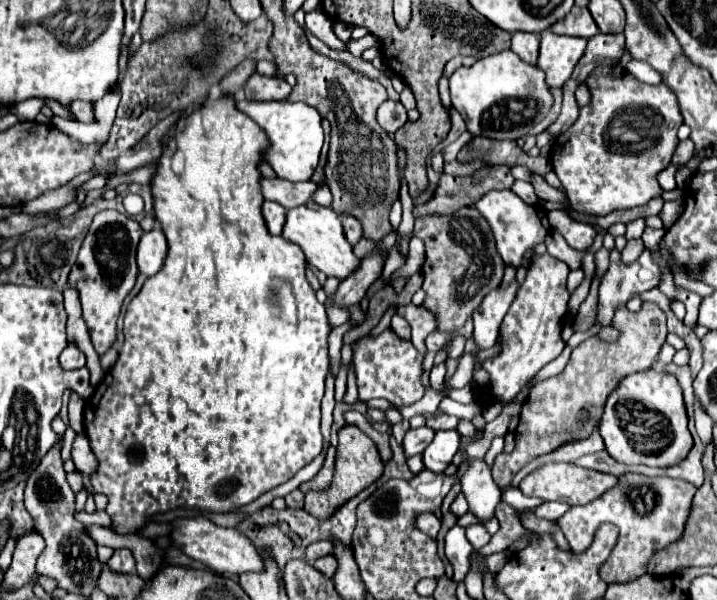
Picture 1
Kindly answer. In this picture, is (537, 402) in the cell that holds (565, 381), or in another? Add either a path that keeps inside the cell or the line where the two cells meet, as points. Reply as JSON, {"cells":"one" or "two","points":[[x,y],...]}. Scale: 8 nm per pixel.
{"cells":"one","points":[[548,393]]}

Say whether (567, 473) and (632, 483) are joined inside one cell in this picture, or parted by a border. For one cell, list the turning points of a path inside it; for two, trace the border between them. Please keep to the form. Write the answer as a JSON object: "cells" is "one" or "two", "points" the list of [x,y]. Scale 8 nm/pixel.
{"cells":"two","points":[[571,507],[585,506],[596,500],[596,498],[600,498],[604,492],[611,490],[618,483],[618,477]]}

